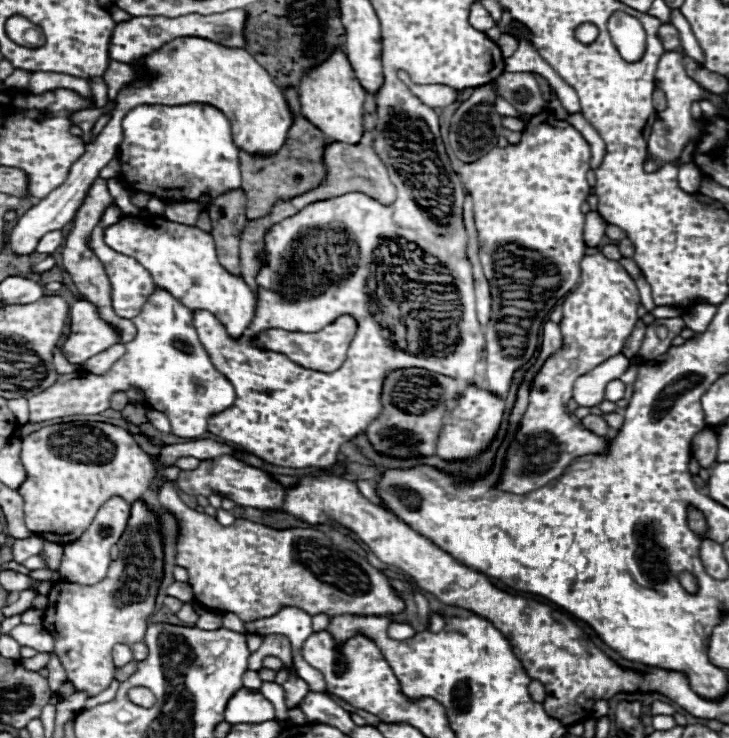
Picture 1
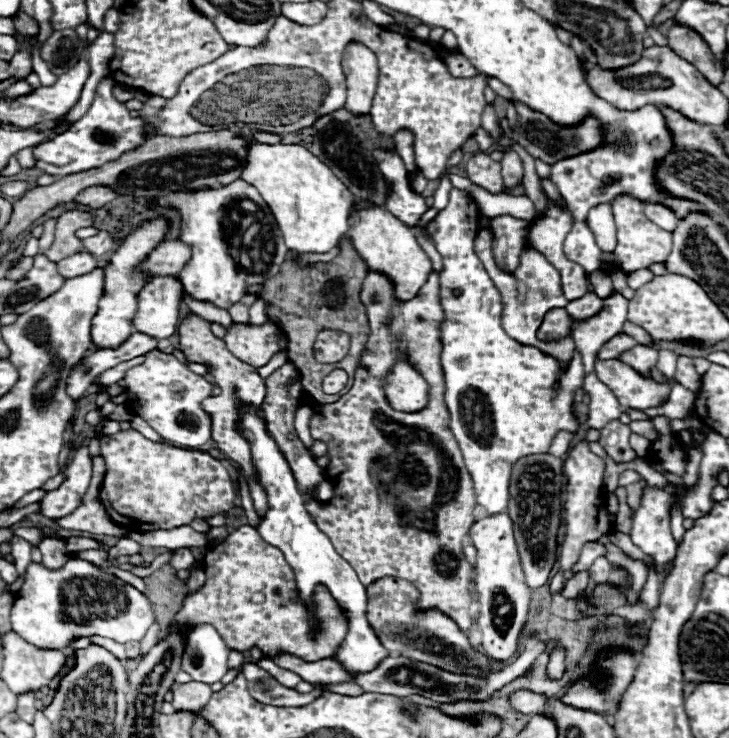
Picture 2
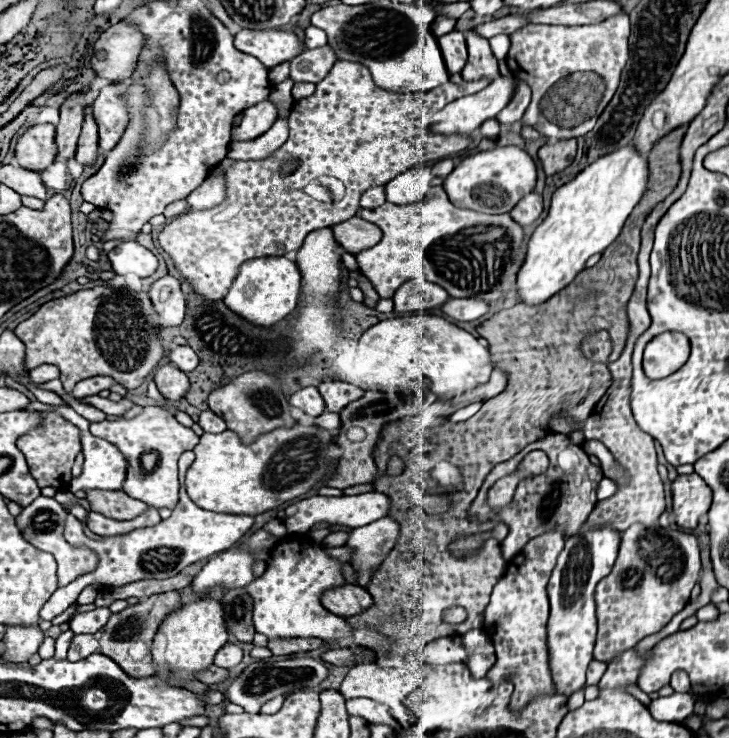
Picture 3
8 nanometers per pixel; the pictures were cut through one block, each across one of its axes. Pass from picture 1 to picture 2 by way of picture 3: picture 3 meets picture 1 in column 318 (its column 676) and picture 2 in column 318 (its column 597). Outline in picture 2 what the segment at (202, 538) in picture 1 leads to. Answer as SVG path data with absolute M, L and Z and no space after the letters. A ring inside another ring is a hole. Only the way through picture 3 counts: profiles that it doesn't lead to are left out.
M240 526L222 544L210 546L204 556L206 584L186 596L182 610L174 622L212 624L228 648L250 650L258 646L266 658L272 658L278 650L294 654L302 660L316 662L328 658L346 634L346 618L340 606L332 600L326 588L316 588L314 600L318 604L318 618L324 620L324 630L318 640L308 636L308 612L296 592L294 572L284 560L284 554L266 544L256 528Z

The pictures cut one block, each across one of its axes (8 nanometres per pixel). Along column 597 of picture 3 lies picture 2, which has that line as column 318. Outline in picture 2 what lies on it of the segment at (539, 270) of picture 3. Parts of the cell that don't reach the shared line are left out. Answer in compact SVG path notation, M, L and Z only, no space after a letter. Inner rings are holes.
M250 144L242 180L252 184L264 196L290 252L296 252L298 256L310 252L324 254L348 234L348 220L356 204L352 194L334 172L316 160L304 146Z

